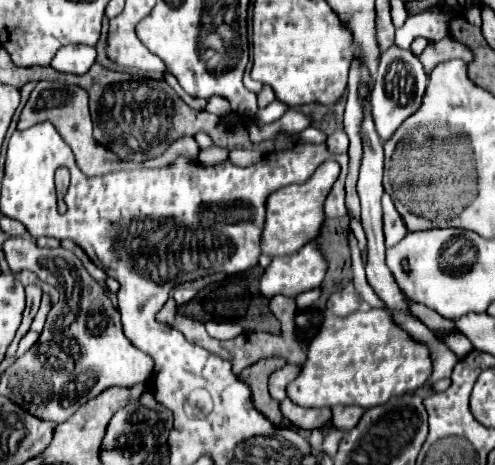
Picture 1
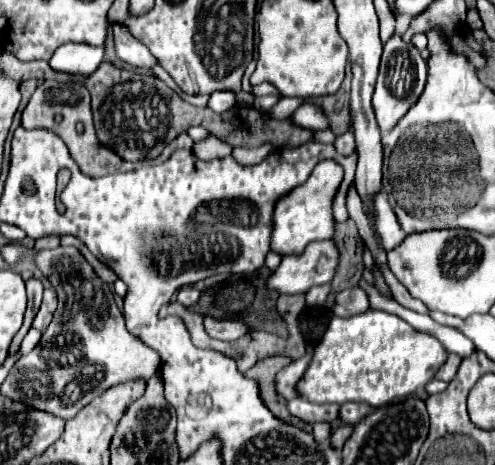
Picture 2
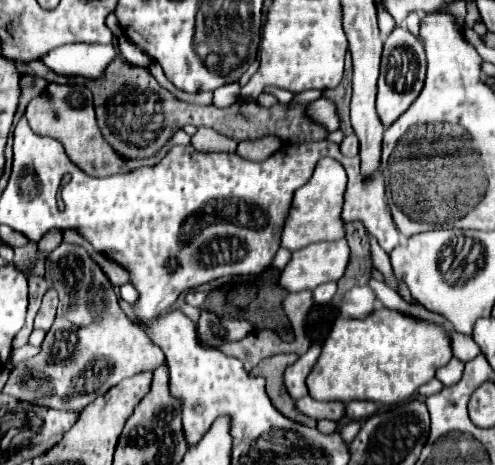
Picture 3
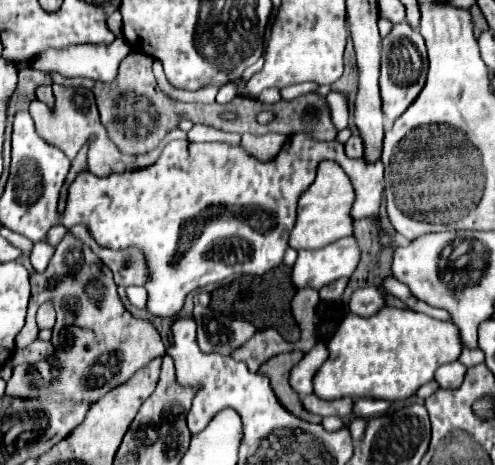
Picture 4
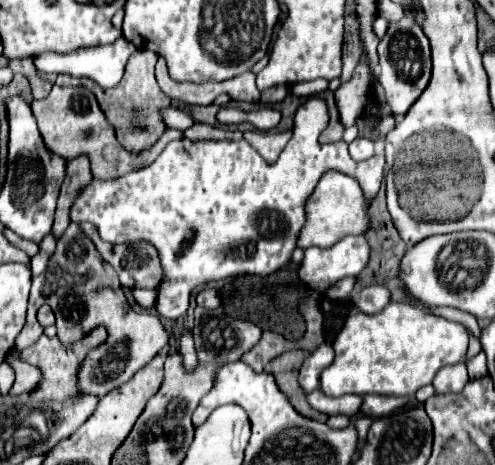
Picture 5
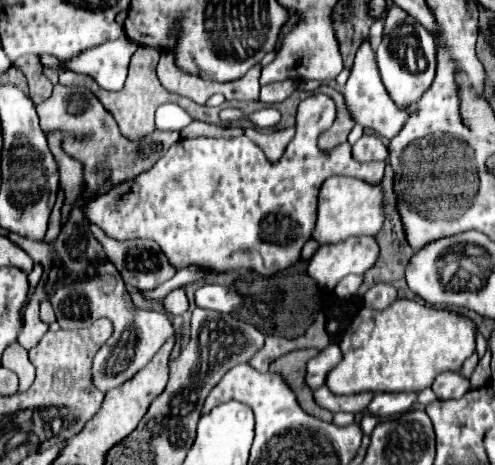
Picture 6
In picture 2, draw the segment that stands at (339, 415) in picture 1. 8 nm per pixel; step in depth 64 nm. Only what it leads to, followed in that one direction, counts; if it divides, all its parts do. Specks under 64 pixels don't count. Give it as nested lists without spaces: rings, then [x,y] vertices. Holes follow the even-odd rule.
[[[342,404],[340,406],[340,420],[344,424],[354,426],[356,422],[360,422],[372,408],[368,404]]]

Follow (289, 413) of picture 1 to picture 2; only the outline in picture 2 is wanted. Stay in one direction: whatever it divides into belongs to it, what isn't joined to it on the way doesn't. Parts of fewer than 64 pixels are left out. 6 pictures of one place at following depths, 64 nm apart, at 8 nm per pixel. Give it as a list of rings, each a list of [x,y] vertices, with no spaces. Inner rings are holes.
[[[300,396],[286,400],[288,412],[292,416],[300,418],[306,424],[316,424],[316,422],[328,422],[334,424],[338,420],[338,406],[336,404],[310,404],[302,400]]]

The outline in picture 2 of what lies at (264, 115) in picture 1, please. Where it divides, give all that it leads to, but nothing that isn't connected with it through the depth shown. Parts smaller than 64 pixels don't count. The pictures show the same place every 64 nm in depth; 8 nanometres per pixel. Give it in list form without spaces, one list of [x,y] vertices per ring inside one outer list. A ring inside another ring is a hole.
[[[282,98],[269,112],[273,119],[282,120],[289,117],[302,105],[301,98]]]

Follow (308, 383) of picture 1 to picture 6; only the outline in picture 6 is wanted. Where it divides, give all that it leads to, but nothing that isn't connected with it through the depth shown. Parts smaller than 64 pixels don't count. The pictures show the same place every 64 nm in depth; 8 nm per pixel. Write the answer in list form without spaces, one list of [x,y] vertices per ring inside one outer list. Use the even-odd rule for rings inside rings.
[[[394,300],[386,310],[362,308],[352,318],[348,330],[340,340],[342,360],[326,376],[326,386],[332,394],[360,394],[360,392],[420,392],[432,386],[432,380],[444,370],[456,370],[476,348],[476,324],[462,314],[450,310],[436,310],[412,300]]]

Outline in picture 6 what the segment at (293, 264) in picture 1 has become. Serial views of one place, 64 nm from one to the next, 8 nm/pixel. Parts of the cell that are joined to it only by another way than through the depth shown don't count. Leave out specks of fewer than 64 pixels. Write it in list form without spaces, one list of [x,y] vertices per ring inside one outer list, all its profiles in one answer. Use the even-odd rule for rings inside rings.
[[[350,236],[338,244],[320,246],[308,260],[308,276],[324,290],[332,290],[348,274],[364,274],[378,258],[372,236]]]

